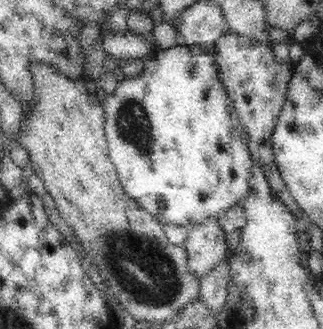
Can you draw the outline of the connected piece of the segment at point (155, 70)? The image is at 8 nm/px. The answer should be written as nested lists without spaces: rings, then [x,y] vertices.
[[[177,44],[159,49],[153,58],[145,61],[145,71],[119,81],[113,94],[106,95],[102,103],[104,134],[121,185],[129,197],[137,200],[141,209],[168,226],[189,228],[210,216],[218,216],[242,200],[250,190],[248,134],[215,66],[214,57],[196,46]]]

